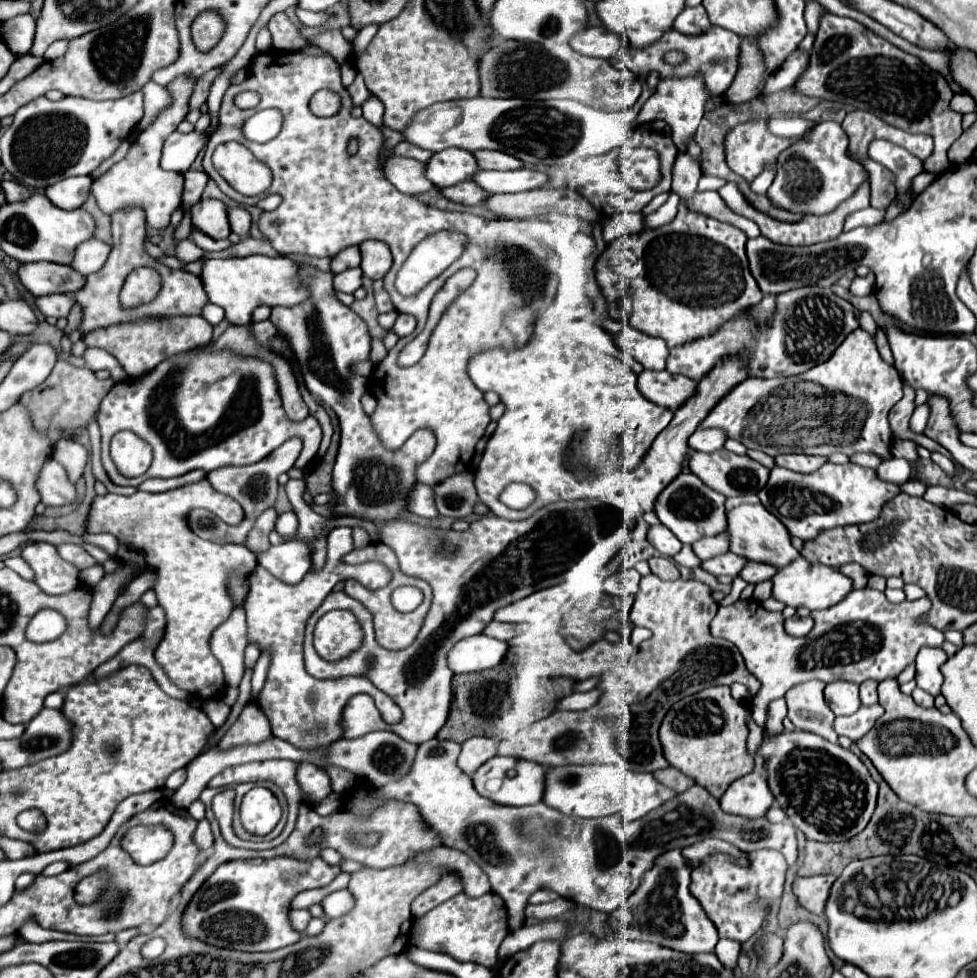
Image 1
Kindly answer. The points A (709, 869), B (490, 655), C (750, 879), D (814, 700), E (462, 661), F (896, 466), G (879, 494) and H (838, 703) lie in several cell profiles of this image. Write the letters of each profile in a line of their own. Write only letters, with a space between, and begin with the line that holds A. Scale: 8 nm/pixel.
A C
B E
D
F
G
H

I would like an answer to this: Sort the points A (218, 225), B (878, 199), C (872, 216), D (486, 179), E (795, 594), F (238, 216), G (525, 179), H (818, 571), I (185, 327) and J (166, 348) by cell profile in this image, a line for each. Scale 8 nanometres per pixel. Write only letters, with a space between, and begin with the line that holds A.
A
B
C
D G
E H
F
I J

